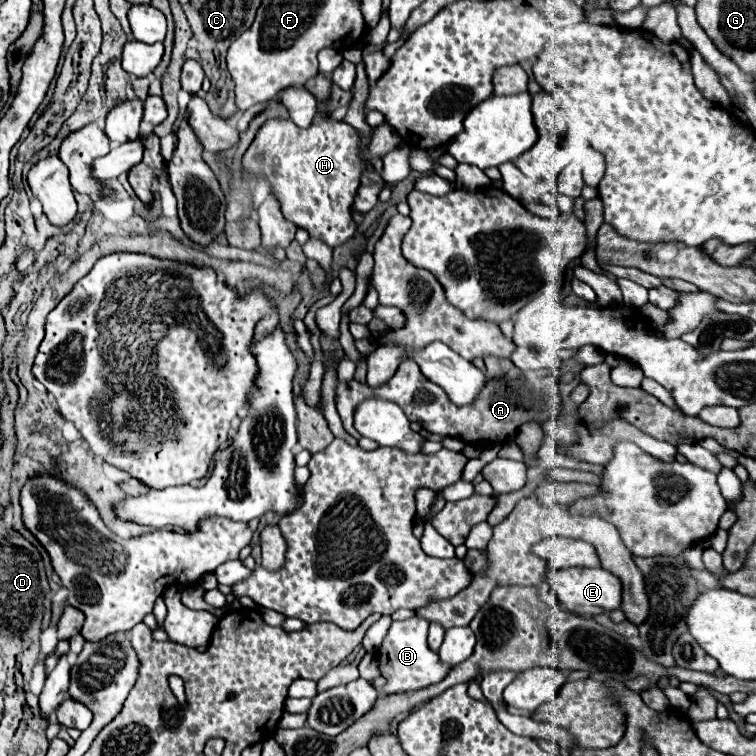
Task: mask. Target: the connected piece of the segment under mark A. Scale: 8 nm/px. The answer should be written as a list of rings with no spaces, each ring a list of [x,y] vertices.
[[[406,359],[398,365],[394,377],[380,385],[378,389],[370,389],[366,383],[360,385],[356,381],[350,381],[348,385],[342,383],[336,389],[336,407],[340,411],[344,429],[354,437],[360,439],[360,433],[352,427],[352,417],[356,407],[366,401],[372,399],[372,395],[376,395],[374,399],[384,399],[384,401],[392,401],[398,407],[402,407],[402,411],[406,413],[406,417],[410,421],[418,421],[426,431],[430,433],[440,433],[440,435],[450,435],[450,437],[458,437],[466,443],[474,443],[476,447],[484,447],[488,443],[502,443],[506,437],[514,435],[516,429],[526,423],[526,421],[540,421],[546,423],[550,417],[560,413],[560,395],[558,395],[558,381],[556,377],[548,375],[546,379],[546,387],[542,385],[528,385],[524,381],[524,377],[500,377],[496,381],[488,381],[484,393],[480,395],[480,399],[474,405],[468,407],[456,407],[452,403],[448,403],[448,397],[444,395],[444,391],[424,379],[422,371],[418,369],[418,365],[412,359]]]

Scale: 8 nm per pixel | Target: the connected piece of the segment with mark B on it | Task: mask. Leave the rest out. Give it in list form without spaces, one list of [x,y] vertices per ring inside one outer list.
[[[410,617],[406,621],[392,623],[384,643],[378,649],[380,673],[386,677],[384,693],[416,691],[416,689],[428,687],[432,683],[438,683],[442,679],[442,675],[450,671],[450,667],[444,667],[444,663],[440,663],[438,655],[428,649],[426,635],[428,635],[428,623],[420,617]]]

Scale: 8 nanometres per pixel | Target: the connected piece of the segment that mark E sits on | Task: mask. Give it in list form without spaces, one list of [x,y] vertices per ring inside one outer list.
[[[598,567],[598,569],[558,569],[550,571],[548,583],[552,587],[554,597],[560,601],[560,605],[566,611],[572,611],[576,615],[600,615],[610,613],[622,605],[622,581],[612,575],[610,571]]]

